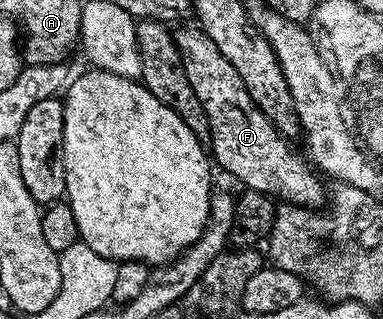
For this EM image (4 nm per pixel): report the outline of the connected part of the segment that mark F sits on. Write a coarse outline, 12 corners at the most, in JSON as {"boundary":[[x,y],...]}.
{"boundary":[[201,26],[176,49],[243,188],[321,208],[328,187]]}

